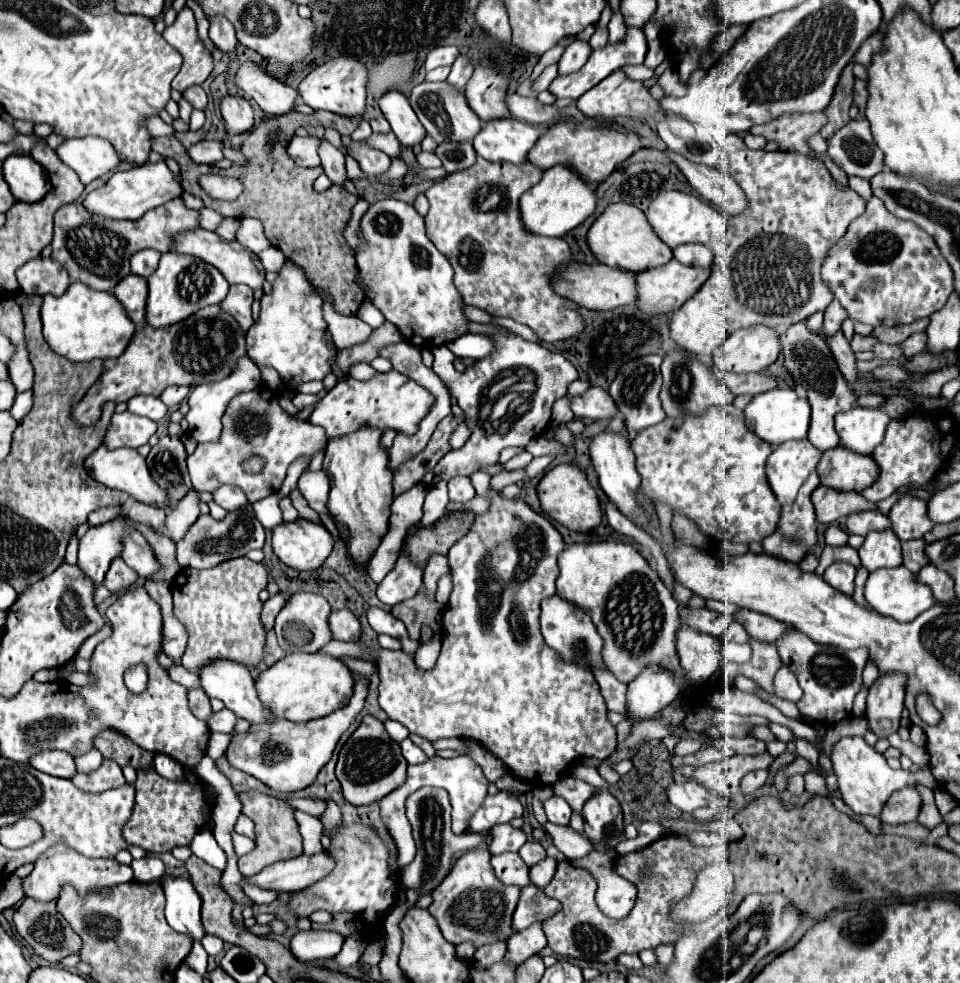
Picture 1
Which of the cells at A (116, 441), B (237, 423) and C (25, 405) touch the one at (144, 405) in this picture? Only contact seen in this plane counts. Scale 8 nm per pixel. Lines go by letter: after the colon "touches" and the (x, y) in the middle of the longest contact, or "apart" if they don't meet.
A: touches (141, 415)
B: apart
C: apart

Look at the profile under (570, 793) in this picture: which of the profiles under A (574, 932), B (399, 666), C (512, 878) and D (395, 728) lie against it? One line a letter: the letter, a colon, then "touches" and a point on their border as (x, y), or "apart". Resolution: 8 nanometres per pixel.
A: apart
B: touches (559, 778)
C: apart
D: apart

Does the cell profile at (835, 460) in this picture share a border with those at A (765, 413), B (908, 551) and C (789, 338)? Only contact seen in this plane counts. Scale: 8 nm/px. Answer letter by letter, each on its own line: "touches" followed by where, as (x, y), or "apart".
A: apart
B: apart
C: touches (831, 448)

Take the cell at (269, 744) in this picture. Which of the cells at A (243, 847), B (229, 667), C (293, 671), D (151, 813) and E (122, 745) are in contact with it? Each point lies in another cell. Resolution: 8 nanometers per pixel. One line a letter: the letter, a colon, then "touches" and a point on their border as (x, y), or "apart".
A: apart
B: touches (263, 723)
C: touches (322, 716)
D: apart
E: apart

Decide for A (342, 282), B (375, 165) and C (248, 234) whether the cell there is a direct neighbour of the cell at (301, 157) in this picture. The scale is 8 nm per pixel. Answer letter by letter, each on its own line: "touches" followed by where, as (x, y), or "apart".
A: touches (293, 159)
B: apart
C: apart

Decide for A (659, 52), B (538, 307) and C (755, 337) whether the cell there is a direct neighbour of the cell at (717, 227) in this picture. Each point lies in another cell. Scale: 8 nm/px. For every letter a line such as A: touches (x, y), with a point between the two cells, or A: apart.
A: apart
B: apart
C: apart

